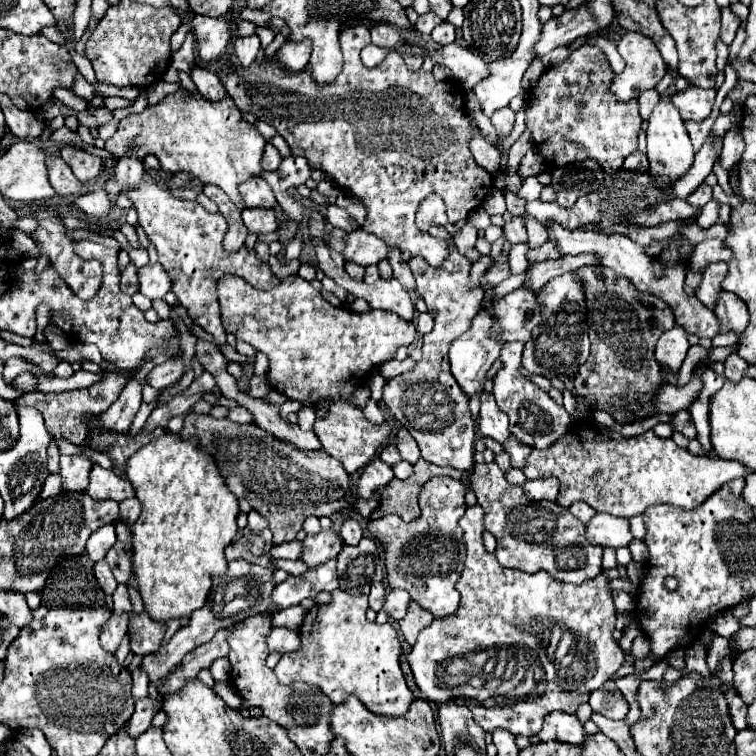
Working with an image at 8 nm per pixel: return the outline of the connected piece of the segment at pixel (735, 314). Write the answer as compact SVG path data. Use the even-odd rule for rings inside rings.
M728 291L718 293L718 305L714 307L714 313L722 321L722 333L726 333L730 329L730 331L742 335L744 329L748 327L746 303L742 303L740 297L734 293L728 293Z

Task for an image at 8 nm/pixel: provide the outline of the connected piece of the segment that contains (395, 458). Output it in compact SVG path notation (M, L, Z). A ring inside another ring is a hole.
M388 443L388 445L380 451L378 457L380 457L384 463L388 463L390 467L394 467L394 465L400 461L400 453L398 453L398 449L396 449L394 443Z

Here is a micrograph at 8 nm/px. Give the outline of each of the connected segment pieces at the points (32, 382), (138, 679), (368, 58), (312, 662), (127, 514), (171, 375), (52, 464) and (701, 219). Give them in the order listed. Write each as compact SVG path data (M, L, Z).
M22 373L22 375L16 377L12 383L16 385L18 391L34 391L34 389L36 389L36 379L34 379L30 373Z
M138 667L136 671L132 671L132 679L134 679L134 687L132 687L132 695L134 699L140 699L140 697L146 697L148 695L148 677L142 673L142 669Z
M370 43L368 47L362 49L362 63L364 63L366 67L376 67L376 65L380 65L380 63L384 61L384 57L386 57L388 53L390 53L388 49L380 49L380 47L376 47L374 43Z
M342 589L332 591L330 605L314 605L308 611L300 627L302 649L282 655L274 673L282 685L294 681L316 685L334 703L342 703L346 697L356 697L376 715L402 717L414 701L414 695L400 671L400 641L390 623L378 625L366 621L366 609L366 595L356 597Z
M136 497L126 499L126 501L120 503L120 517L118 517L118 521L124 523L124 525L132 525L138 519L140 511L142 511L142 505L140 505L140 501L136 501Z
M170 359L170 361L162 363L162 365L156 365L156 367L146 375L146 381L148 381L148 385L152 385L154 389L162 391L162 389L166 389L166 387L178 383L180 377L182 377L182 373L184 373L182 359L176 359L176 361Z
M52 441L48 447L48 469L50 473L60 473L60 451L56 441Z
M710 201L704 209L702 209L702 213L698 215L698 225L702 227L702 229L710 229L716 221L718 221L718 201Z

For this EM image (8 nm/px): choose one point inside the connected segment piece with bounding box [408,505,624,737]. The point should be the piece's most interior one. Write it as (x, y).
(521, 646)

